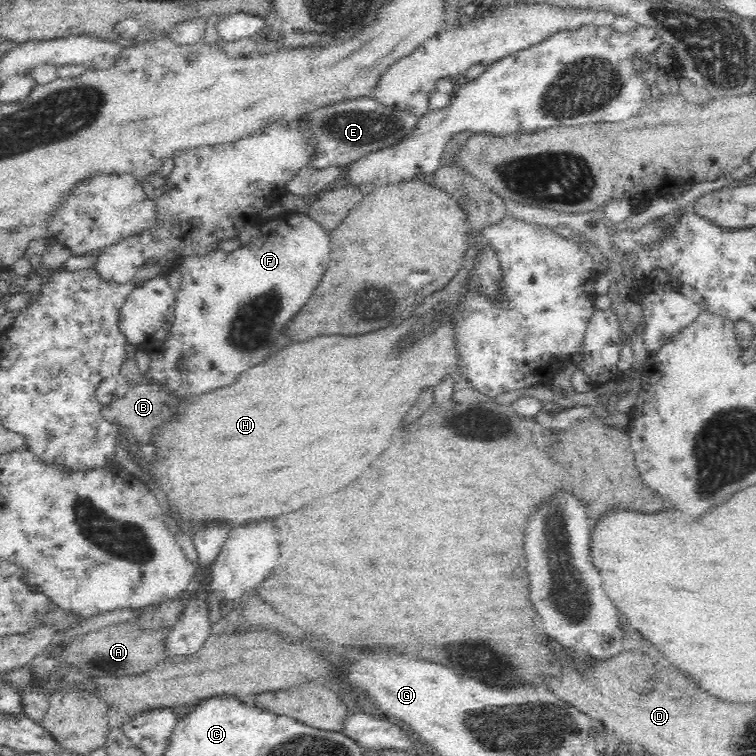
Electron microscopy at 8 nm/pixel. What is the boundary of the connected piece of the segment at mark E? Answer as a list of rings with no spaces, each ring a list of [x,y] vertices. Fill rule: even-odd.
[[[356,98],[343,101],[336,106],[328,106],[318,110],[318,114],[306,116],[312,122],[312,135],[318,141],[316,156],[310,166],[324,168],[330,165],[350,165],[365,154],[376,152],[388,146],[398,144],[408,134],[412,134],[420,122],[420,116],[398,112],[398,110],[382,106],[370,98]]]

